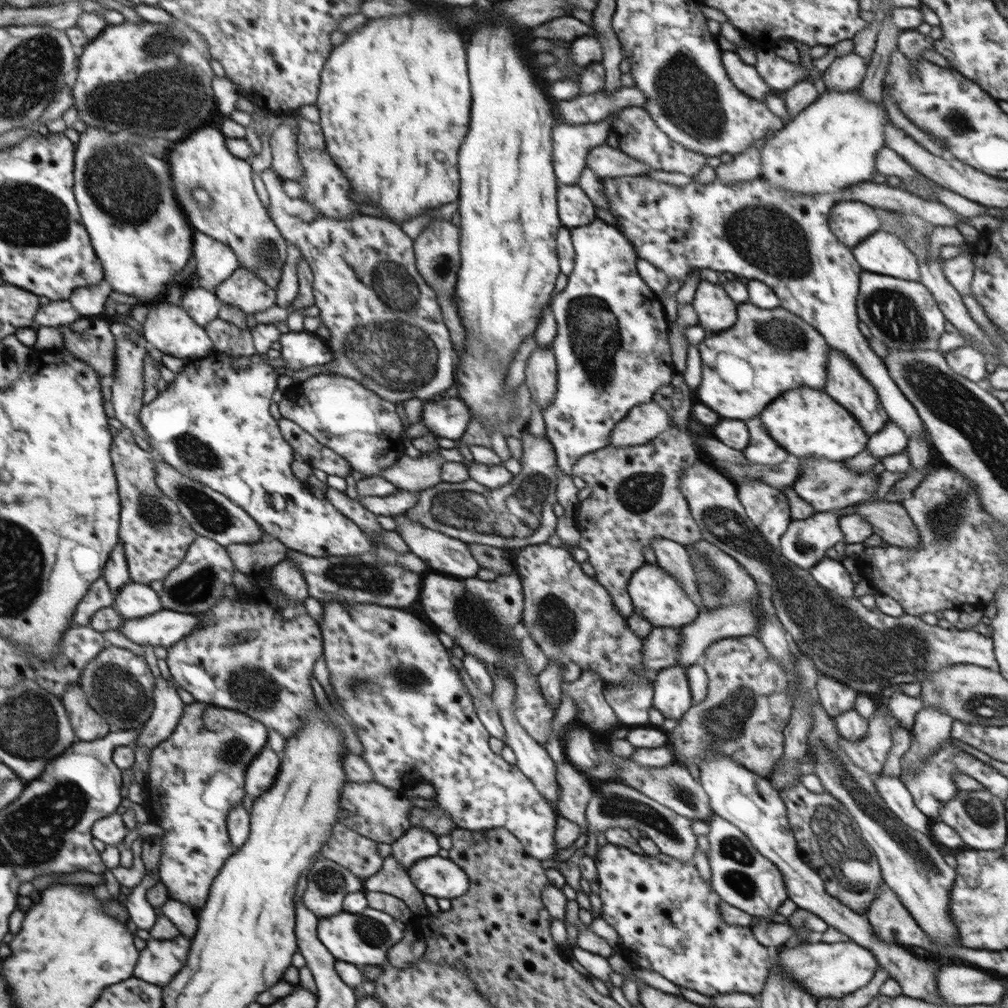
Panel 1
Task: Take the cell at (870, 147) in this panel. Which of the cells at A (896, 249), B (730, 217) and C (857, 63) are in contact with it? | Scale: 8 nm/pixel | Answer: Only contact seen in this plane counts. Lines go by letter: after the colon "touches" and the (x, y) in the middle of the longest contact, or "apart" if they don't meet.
A: apart
B: touches (808, 193)
C: touches (839, 91)

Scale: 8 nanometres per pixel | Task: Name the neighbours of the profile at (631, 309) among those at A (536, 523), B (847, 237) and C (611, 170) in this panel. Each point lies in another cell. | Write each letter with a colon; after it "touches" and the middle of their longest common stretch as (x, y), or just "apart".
A: touches (553, 449)
B: apart
C: apart

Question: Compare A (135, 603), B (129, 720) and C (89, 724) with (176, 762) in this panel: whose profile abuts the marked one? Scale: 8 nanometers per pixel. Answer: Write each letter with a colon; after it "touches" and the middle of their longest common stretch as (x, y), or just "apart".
A: apart
B: apart
C: apart

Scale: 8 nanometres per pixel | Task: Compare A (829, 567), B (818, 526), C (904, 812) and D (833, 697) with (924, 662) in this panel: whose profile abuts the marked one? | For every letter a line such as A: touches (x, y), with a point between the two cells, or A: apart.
A: touches (827, 588)
B: touches (792, 563)
C: apart
D: touches (839, 681)

